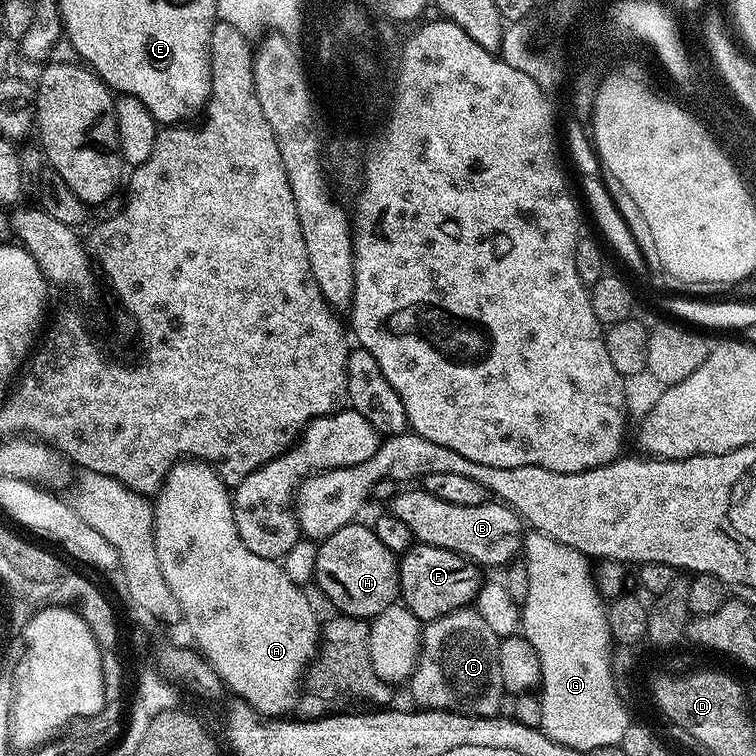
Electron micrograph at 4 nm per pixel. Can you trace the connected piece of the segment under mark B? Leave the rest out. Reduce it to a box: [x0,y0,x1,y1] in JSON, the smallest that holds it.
[390,488,524,567]

